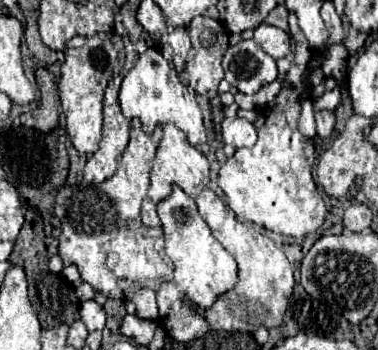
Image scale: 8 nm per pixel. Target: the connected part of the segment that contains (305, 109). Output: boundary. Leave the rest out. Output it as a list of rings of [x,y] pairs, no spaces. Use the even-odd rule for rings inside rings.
[[[304,99],[302,103],[302,113],[300,113],[300,119],[298,119],[298,129],[302,135],[314,139],[316,137],[316,123],[314,123],[314,107],[312,107],[312,101],[310,99]]]

